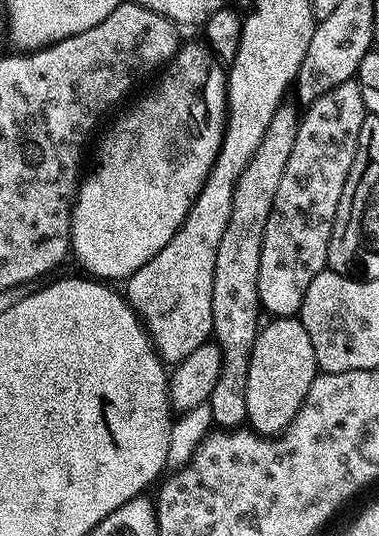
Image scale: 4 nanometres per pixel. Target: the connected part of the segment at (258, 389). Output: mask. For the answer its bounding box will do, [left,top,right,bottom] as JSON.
[247,317,318,437]

